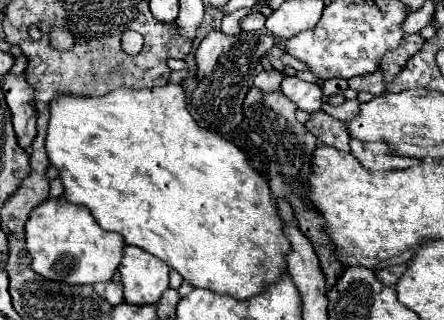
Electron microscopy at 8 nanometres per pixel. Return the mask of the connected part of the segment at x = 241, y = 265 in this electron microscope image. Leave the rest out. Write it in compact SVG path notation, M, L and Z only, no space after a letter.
M169 81L151 89L119 87L101 97L61 93L53 99L45 149L51 167L59 169L63 197L69 203L89 207L105 231L117 231L127 245L137 245L159 257L193 287L249 299L283 273L285 253L291 245L281 231L283 221L267 181L251 169L237 145L201 127L191 117L181 83Z

